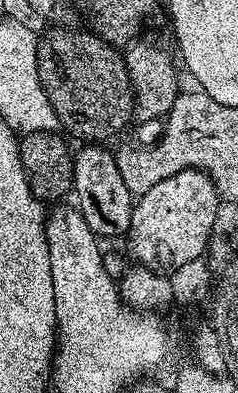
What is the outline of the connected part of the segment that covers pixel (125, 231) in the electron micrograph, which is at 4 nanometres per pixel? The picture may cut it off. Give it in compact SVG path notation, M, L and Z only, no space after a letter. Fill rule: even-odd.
M82 144L73 151L74 155L74 189L73 197L78 197L76 209L88 220L88 228L99 239L118 238L129 235L132 224L134 202L128 192L128 184L120 176L118 159L115 151L105 150L102 144Z

